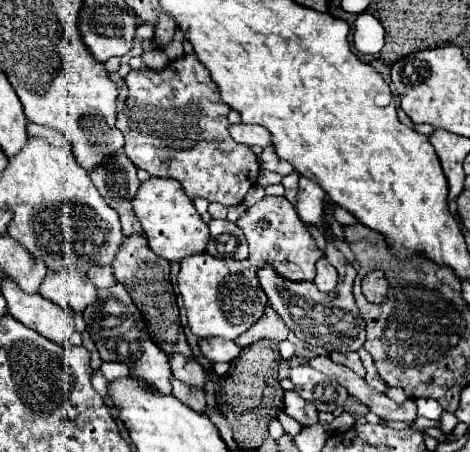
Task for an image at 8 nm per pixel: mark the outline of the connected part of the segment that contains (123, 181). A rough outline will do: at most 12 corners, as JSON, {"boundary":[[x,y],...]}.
{"boundary":[[119,150],[89,174],[119,212],[123,234],[143,234],[131,200],[139,188],[135,164]]}

